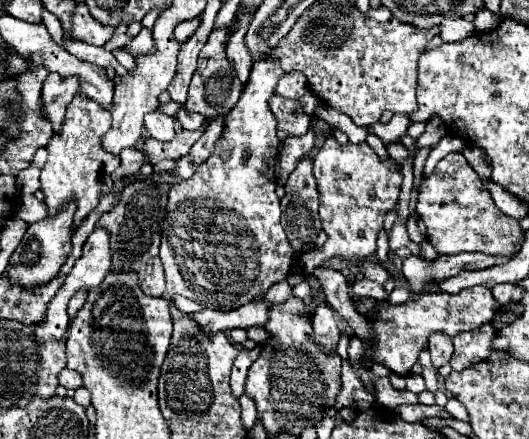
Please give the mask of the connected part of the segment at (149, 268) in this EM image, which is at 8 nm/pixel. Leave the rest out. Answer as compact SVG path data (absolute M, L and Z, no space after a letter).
M132 184L120 196L120 204L114 210L106 212L96 226L110 232L112 246L112 272L136 272L140 276L140 288L148 296L164 296L164 270L158 258L160 246L160 228L166 216L166 194L172 184Z

